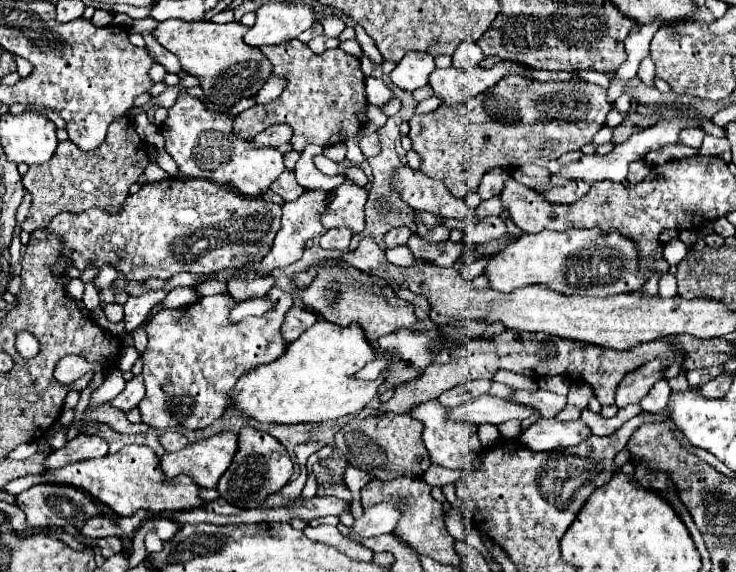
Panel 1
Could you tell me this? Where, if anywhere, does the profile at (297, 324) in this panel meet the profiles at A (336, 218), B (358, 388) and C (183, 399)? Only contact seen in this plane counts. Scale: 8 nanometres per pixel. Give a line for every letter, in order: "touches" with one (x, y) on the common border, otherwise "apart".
A: apart
B: touches (305, 330)
C: touches (282, 325)

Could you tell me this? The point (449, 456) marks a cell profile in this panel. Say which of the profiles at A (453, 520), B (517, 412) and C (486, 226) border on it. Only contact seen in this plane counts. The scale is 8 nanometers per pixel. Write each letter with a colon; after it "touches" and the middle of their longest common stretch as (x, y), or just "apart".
A: apart
B: touches (458, 421)
C: apart

